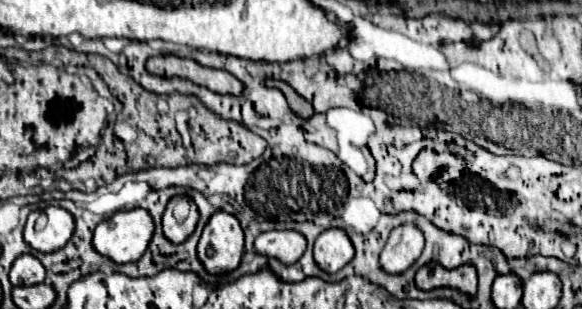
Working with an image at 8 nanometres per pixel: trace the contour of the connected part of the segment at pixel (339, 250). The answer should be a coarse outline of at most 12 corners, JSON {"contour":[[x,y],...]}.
{"contour":[[337,228],[319,234],[313,260],[335,274],[353,258],[349,236]]}

